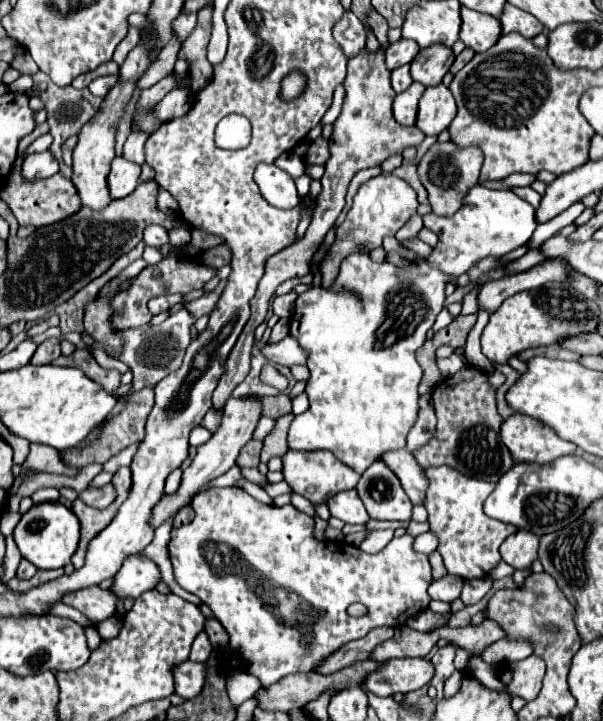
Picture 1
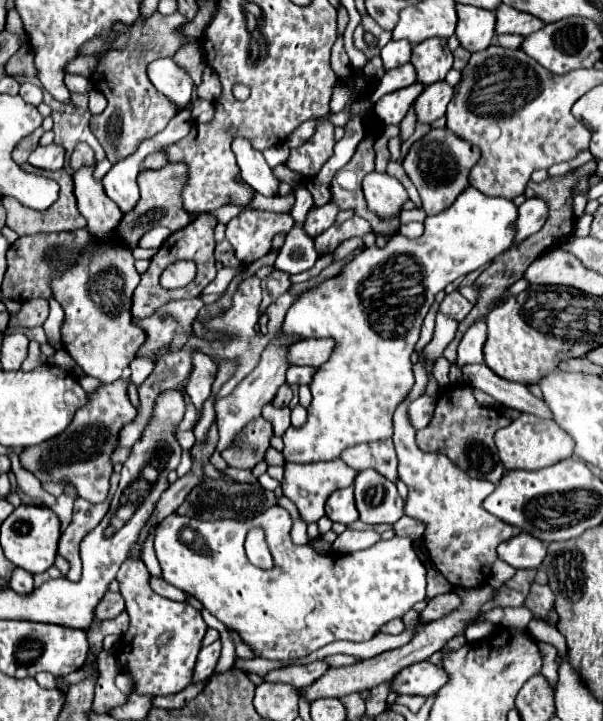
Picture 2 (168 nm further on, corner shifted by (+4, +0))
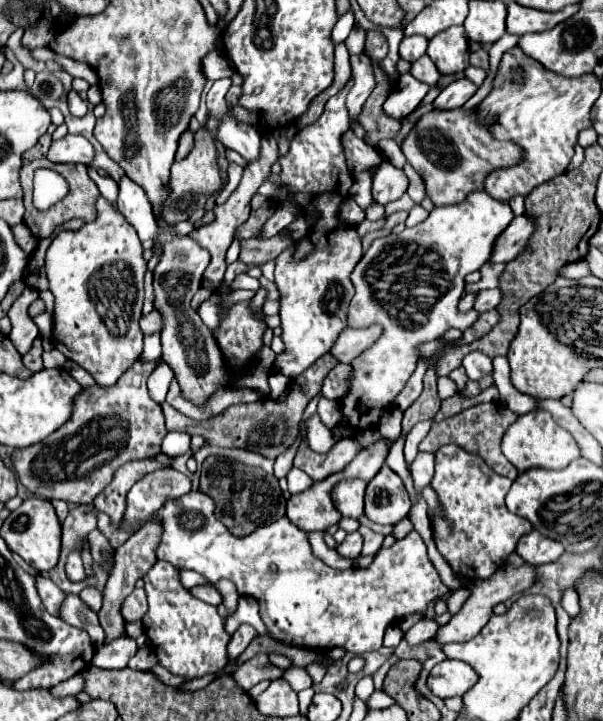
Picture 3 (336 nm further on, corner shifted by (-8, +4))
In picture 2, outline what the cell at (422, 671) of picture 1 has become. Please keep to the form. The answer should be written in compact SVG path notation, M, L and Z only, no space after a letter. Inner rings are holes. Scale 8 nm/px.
M418 661L408 667L404 667L394 679L392 679L392 691L394 693L406 693L406 695L432 695L438 693L438 689L448 681L448 675L444 669L432 665L430 661Z

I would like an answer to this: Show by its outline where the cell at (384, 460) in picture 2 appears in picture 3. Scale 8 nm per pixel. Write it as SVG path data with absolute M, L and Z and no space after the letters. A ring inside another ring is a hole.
M302 427L302 443L298 447L298 453L294 457L294 467L302 469L306 475L310 475L312 481L322 481L326 479L328 475L334 475L334 473L340 473L354 457L356 453L360 451L360 443L356 439L342 439L338 441L332 451L320 455L320 453L314 453L310 447L308 447L308 441L306 441L306 429Z

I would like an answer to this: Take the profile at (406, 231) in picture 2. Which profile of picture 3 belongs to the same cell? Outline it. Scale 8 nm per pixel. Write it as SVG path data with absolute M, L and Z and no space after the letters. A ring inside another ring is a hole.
M414 205L408 219L406 219L406 227L414 227L414 225L422 223L426 217L428 217L428 211L422 205Z

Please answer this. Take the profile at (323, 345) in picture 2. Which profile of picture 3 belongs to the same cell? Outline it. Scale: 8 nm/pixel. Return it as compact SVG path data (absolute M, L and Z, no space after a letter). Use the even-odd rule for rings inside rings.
M372 325L368 329L348 329L348 331L342 331L342 335L338 337L338 341L330 349L330 353L340 363L352 363L352 359L356 359L356 355L364 353L376 339L380 339L382 331L384 329L380 325Z

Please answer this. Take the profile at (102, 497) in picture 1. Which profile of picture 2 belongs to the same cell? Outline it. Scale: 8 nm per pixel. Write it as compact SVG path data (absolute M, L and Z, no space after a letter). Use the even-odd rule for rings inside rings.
M118 379L110 385L102 385L96 393L90 395L90 403L76 411L74 421L68 425L64 433L56 439L40 443L36 447L28 447L20 461L26 469L30 469L42 483L44 481L60 481L60 467L66 467L66 481L78 489L78 495L90 503L102 503L110 489L110 453L116 449L118 431L124 423L136 417L134 405L128 401L126 395L126 379Z

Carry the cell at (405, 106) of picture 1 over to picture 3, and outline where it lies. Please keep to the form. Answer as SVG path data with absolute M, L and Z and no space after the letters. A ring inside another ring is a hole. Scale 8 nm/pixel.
M400 75L400 79L394 83L386 103L384 103L384 111L386 115L394 117L394 119L402 119L404 115L412 113L420 101L424 99L424 95L428 93L428 85L414 79L412 75Z

